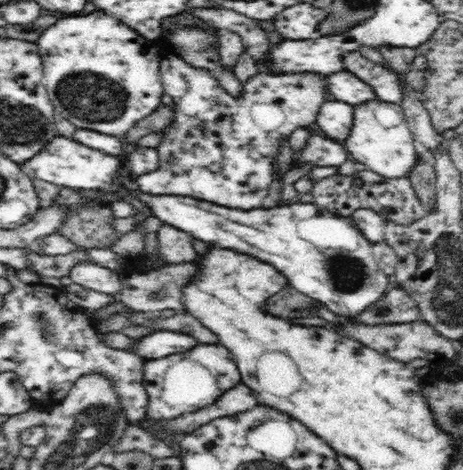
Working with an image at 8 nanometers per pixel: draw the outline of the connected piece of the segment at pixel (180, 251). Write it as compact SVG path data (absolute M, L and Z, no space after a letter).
M163 224L156 232L159 250L167 264L195 262L199 254L194 251L193 237L173 226Z

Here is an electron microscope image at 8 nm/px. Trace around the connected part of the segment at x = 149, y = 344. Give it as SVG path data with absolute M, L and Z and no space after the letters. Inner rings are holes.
M156 330L142 338L135 339L130 352L137 354L144 360L156 360L171 354L182 353L182 350L190 350L196 340L186 334L167 330Z

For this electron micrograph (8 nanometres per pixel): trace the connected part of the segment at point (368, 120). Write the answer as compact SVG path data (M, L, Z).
M376 98L373 102L354 105L353 108L353 126L348 139L342 142L347 152L358 163L368 166L368 170L383 178L407 178L415 168L419 156L401 106Z

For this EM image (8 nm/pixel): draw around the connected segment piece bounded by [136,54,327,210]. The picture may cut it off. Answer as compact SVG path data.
M176 54L162 56L160 81L164 85L164 92L176 104L174 123L166 131L160 132L163 140L156 147L160 158L159 168L138 176L136 184L139 190L151 196L173 194L220 206L244 206L240 210L252 210L266 197L267 188L273 181L273 165L278 162L276 158L280 142L289 141L298 128L308 131L308 127L316 123L318 110L327 100L327 79L317 72L290 73L286 76L256 75L252 81L243 84L240 98L234 98L220 86L210 71L194 67Z

